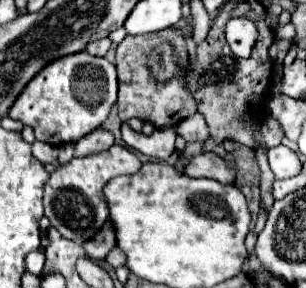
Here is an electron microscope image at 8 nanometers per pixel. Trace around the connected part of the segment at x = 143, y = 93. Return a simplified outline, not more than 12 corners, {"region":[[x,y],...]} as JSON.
{"region":[[178,29],[126,37],[116,49],[118,117],[174,127],[196,113],[180,77],[154,83],[146,59]]}

